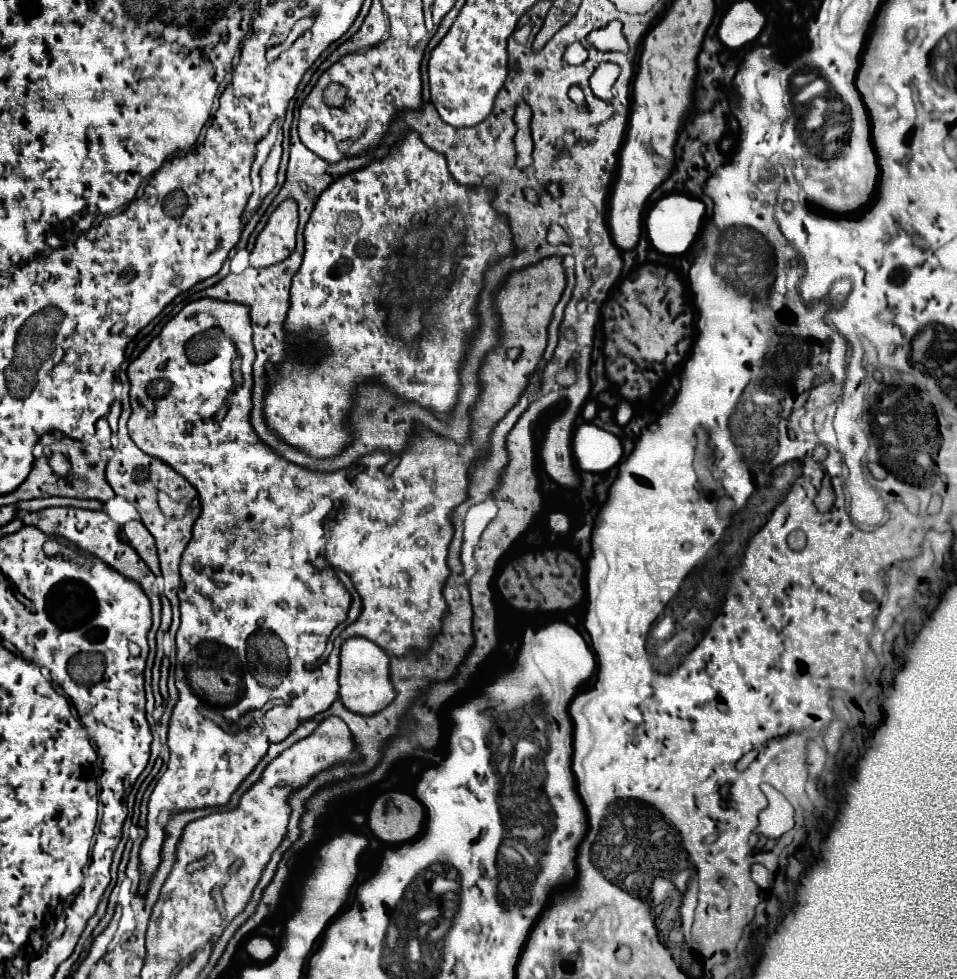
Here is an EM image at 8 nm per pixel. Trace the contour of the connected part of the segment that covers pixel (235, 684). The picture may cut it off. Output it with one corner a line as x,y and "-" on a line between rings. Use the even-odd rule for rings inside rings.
548,256
548,258
544,258
544,260
540,260
540,262
536,262
536,264
532,264
532,266
526,266
526,268
522,268
522,270
518,270
518,272
512,272
512,274
510,274
510,276
508,276
508,280
506,280
506,284
504,284
504,286
502,286
502,288
500,288
500,290
498,290
498,292
496,292
496,294
494,294
494,308
496,308
496,312
498,312
498,316
500,316
500,330
498,330
498,334
500,334
500,342
498,342
498,344
496,344
496,346
494,346
494,348
492,348
492,350
490,350
490,352
488,352
488,354
486,354
486,358
484,358
484,362
482,362
482,366
480,366
480,370
478,370
478,380
480,380
480,394
478,394
478,400
476,400
476,404
474,404
474,406
472,406
472,408
470,408
470,416
472,416
472,436
468,436
468,444
452,444
452,440
450,440
450,438
446,438
446,436
444,436
444,440
440,440
440,436
432,436
432,432
428,432
428,436
412,436
412,448
408,448
408,452
402,452
402,454
400,454
400,460
398,460
398,466
396,466
396,468
394,468
394,472
392,472
392,474
390,474
390,476
386,476
386,472
384,472
384,466
386,466
386,464
388,464
388,460
390,460
390,456
388,456
388,452
370,452
370,454
368,454
368,456
362,456
362,458
360,458
360,462
362,462
362,466
364,466
364,468
362,468
362,470
360,470
360,472
358,472
358,474
356,474
356,476
355,476
355,475
354,475
354,474
352,474
352,473
350,473
350,474
346,474
346,468
342,468
342,470
336,470
336,472
316,472
316,470
308,470
308,468
304,468
304,466
300,466
300,468
296,468
296,464
288,464
288,460
280,460
280,456
276,456
276,452
272,452
272,448
264,448
264,444
260,444
260,440
256,440
256,432
252,432
252,424
248,424
248,412
252,412
252,364
254,364
254,348
252,348
252,326
250,326
250,320
248,320
248,308
244,308
244,304
232,304
232,302
220,302
220,300
212,300
212,298
200,298
200,300
194,300
194,302
190,302
190,304
186,304
186,306
184,306
184,308
182,308
182,310
180,310
180,312
178,312
178,314
176,314
176,316
174,316
174,318
172,318
172,320
170,320
170,322
168,322
168,324
166,324
166,326
164,326
164,328
162,328
162,332
160,332
160,334
158,334
158,336
156,336
156,338
154,338
154,340
152,340
152,342
150,342
150,344
148,344
148,346
146,346
146,350
144,350
144,352
142,352
142,354
140,354
140,356
138,356
138,358
136,358
136,360
134,360
134,362
132,362
132,364
130,364
130,366
128,366
128,378
130,378
130,384
132,384
132,388
130,388
130,404
132,404
132,416
130,416
130,420
128,420
128,432
130,432
130,438
132,438
132,440
134,440
134,442
136,442
136,446
140,446
140,448
142,448
142,452
146,452
146,454
152,454
152,456
156,456
156,458
162,458
162,460
164,460
164,462
166,462
166,464
168,464
168,466
172,466
172,468
174,468
174,470
176,470
176,472
178,472
178,474
182,474
182,476
184,476
184,478
186,478
186,480
188,480
188,482
190,482
190,484
192,484
192,486
194,486
194,488
196,488
196,490
198,490
198,498
200,498
200,504
202,504
202,512
200,512
200,516
198,516
198,520
196,520
196,522
194,522
194,530
192,530
192,540
190,540
190,542
188,542
188,548
186,548
186,550
184,550
184,556
182,556
182,562
180,562
180,574
182,574
182,580
184,580
184,588
180,588
180,612
182,612
182,624
180,624
180,630
178,630
178,634
176,634
176,646
178,646
178,656
176,656
176,688
178,688
178,692
180,692
180,698
178,698
178,704
176,704
176,708
174,708
174,712
172,712
172,718
170,718
170,730
168,730
168,748
170,748
170,760
168,760
168,770
166,770
166,772
164,772
164,774
162,774
162,778
160,778
160,780
158,780
158,784
156,784
156,788
154,788
154,792
152,792
152,796
150,796
150,802
148,802
148,810
150,810
150,812
148,812
148,826
146,826
146,830
148,830
148,836
146,836
146,840
144,840
144,844
142,844
142,850
140,850
140,872
142,872
142,884
140,884
140,892
144,892
144,890
146,890
146,886
148,886
148,880
150,880
150,878
152,878
152,876
154,876
154,872
156,872
156,868
158,868
158,864
160,864
160,848
162,848
162,840
164,840
164,830
162,830
162,828
164,828
164,824
160,824
160,822
158,822
158,820
156,820
156,818
158,818
158,816
160,816
160,814
170,814
170,812
176,812
176,810
180,810
180,808
202,808
202,806
218,806
218,804
226,804
226,802
228,802
228,800
230,800
230,796
232,796
232,792
234,792
234,790
236,790
236,788
238,788
238,784
240,784
240,782
242,782
242,780
244,780
244,778
246,778
246,776
248,776
248,774
250,774
250,772
252,772
252,770
253,770
253,769
254,769
254,768
255,768
255,766
252,766
252,760
236,760
236,756
228,756
228,748
224,748
224,730
220,730
220,726
218,726
218,724
216,724
216,722
214,722
214,720
212,720
212,718
208,718
208,716
206,716
206,714
208,714
208,710
214,710
214,712
220,712
220,714
222,714
222,716
224,716
224,718
228,718
228,720
238,720
238,718
240,718
240,716
242,716
242,714
244,714
244,712
248,712
248,710
252,710
252,708
260,708
260,706
262,706
262,704
266,704
266,702
268,702
268,698
278,698
278,700
282,700
282,702
284,702
284,708
288,708
288,716
284,716
284,720
288,720
288,724
290,724
290,726
298,726
298,722
300,722
300,718
302,718
302,720
308,720
308,718
312,718
312,716
316,716
316,714
318,714
318,712
324,712
324,710
328,710
328,708
330,708
330,704
332,704
332,702
334,702
334,700
336,700
336,698
338,698
338,672
336,672
336,654
330,654
330,653
331,653
331,652
332,652
332,650
333,650
333,647
334,647
334,641
335,641
335,639
336,639
336,638
337,638
337,637
338,637
338,636
339,636
339,635
340,635
340,633
341,633
341,632
342,632
342,631
343,631
343,630
344,630
344,629
345,629
345,628
346,628
346,632
344,632
344,638
350,638
350,636
364,636
364,638
368,638
368,640
372,640
372,642
376,642
376,644
378,644
378,646
380,646
380,648
384,648
384,652
386,652
386,654
394,654
394,656
404,656
404,654
406,654
406,652
408,652
408,650
410,650
410,648
418,648
418,650
420,650
420,648
422,648
422,650
426,650
426,648
428,648
428,646
430,646
430,644
428,644
428,640
430,640
430,638
432,638
432,636
434,636
434,634
436,634
436,632
440,632
440,620
442,620
442,614
444,614
444,610
446,610
446,602
444,602
444,598
442,598
442,586
444,586
444,580
446,580
446,576
448,576
448,574
450,574
450,572
448,572
448,566
446,566
446,554
448,554
448,544
450,544
450,540
452,540
452,534
454,534
454,528
452,528
452,524
450,524
450,512
452,512
452,510
454,510
454,508
456,508
456,506
458,506
458,504
460,504
460,502
464,502
464,500
466,500
466,486
468,486
468,468
470,468
470,464
472,464
472,460
474,460
474,458
476,458
476,456
480,456
480,454
482,454
482,452
484,452
484,450
486,450
486,446
488,446
488,436
490,436
490,430
492,430
492,428
494,428
494,424
496,424
496,422
498,422
498,420
500,420
500,418
502,418
502,416
504,416
504,414
506,414
506,412
508,412
508,410
510,410
510,408
512,408
512,406
514,406
514,404
516,404
516,402
518,402
518,396
520,396
520,394
522,394
522,392
524,392
524,388
526,388
526,384
528,384
528,376
530,376
530,374
532,374
532,372
534,372
534,368
536,368
536,366
538,366
538,362
540,362
540,358
542,358
542,352
544,352
544,348
546,348
546,328
548,328
548,324
550,324
550,318
552,318
552,312
554,312
554,306
556,306
556,304
558,304
558,300
560,300
560,296
562,296
562,290
564,290
564,286
566,286
566,276
564,276
564,268
562,268
562,262
560,262
560,258
558,258
558,256
-
508,348
522,348
522,352
520,352
520,356
518,356
518,360
510,360
510,358
508,358
508,356
506,356
506,350
508,350
-
316,520
320,520
320,528
316,528
316,531
314,531
314,524
316,524
-
296,544
304,544
304,552
312,552
312,562
314,562
314,560
315,560
315,562
314,562
314,566
315,566
315,567
316,567
316,568
318,568
318,563
319,563
319,562
320,562
320,561
322,561
322,562
324,562
324,559
320,559
320,558
324,558
324,556
325,556
325,558
326,558
326,560
327,560
327,562
328,562
328,564
330,564
330,566
332,566
332,568
336,568
336,570
342,570
342,571
336,571
336,574
334,574
334,570
332,570
332,568
330,568
330,566
328,566
328,568
324,568
324,570
316,570
316,568
314,568
314,574
310,574
310,580
308,580
308,584
306,584
306,588
304,588
304,574
308,574
308,568
312,568
312,564
300,564
300,560
296,560
-
294,586
298,586
298,590
300,590
300,586
302,586
302,588
304,588
304,602
310,602
310,616
318,616
318,618
304,618
304,608
302,608
302,606
304,606
304,604
302,604
302,602
294,602
-
316,632
318,632
318,636
326,636
326,632
328,632
328,634
330,634
330,632
332,632
332,633
331,633
331,635
330,635
330,636
328,636
328,638
329,638
329,640
328,640
328,643
327,643
327,645
326,645
326,649
325,649
325,652
324,652
324,648
322,648
322,646
320,646
320,638
318,638
318,636
316,636

